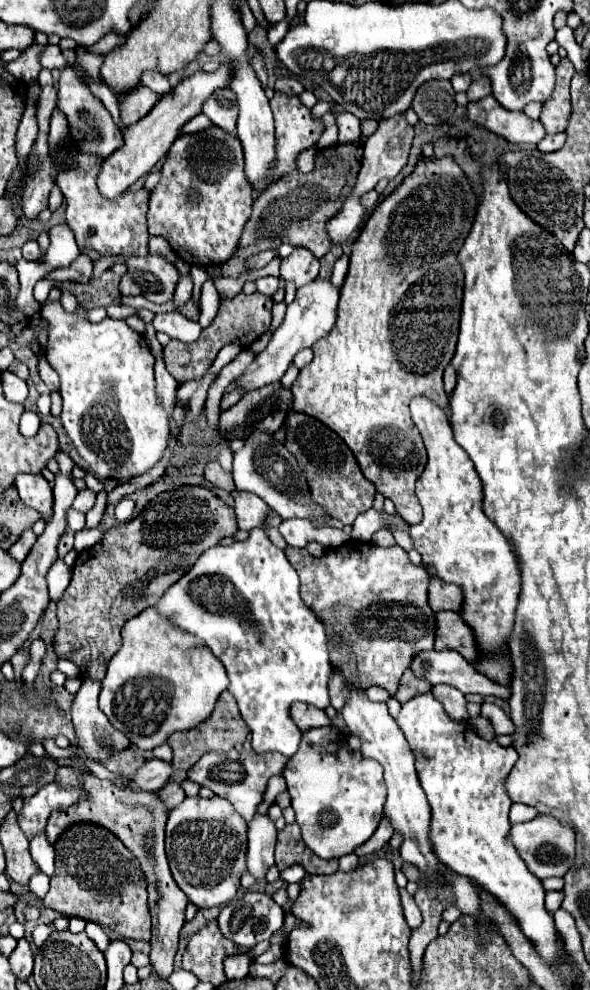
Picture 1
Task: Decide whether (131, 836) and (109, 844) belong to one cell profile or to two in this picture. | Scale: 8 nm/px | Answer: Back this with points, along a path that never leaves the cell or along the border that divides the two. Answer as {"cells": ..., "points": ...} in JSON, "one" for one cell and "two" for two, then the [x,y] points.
{"cells":"two","points":[[75,825],[90,823],[107,828],[116,838],[119,838],[124,843],[124,846],[127,846],[132,851],[132,854],[140,861],[144,874]]}

